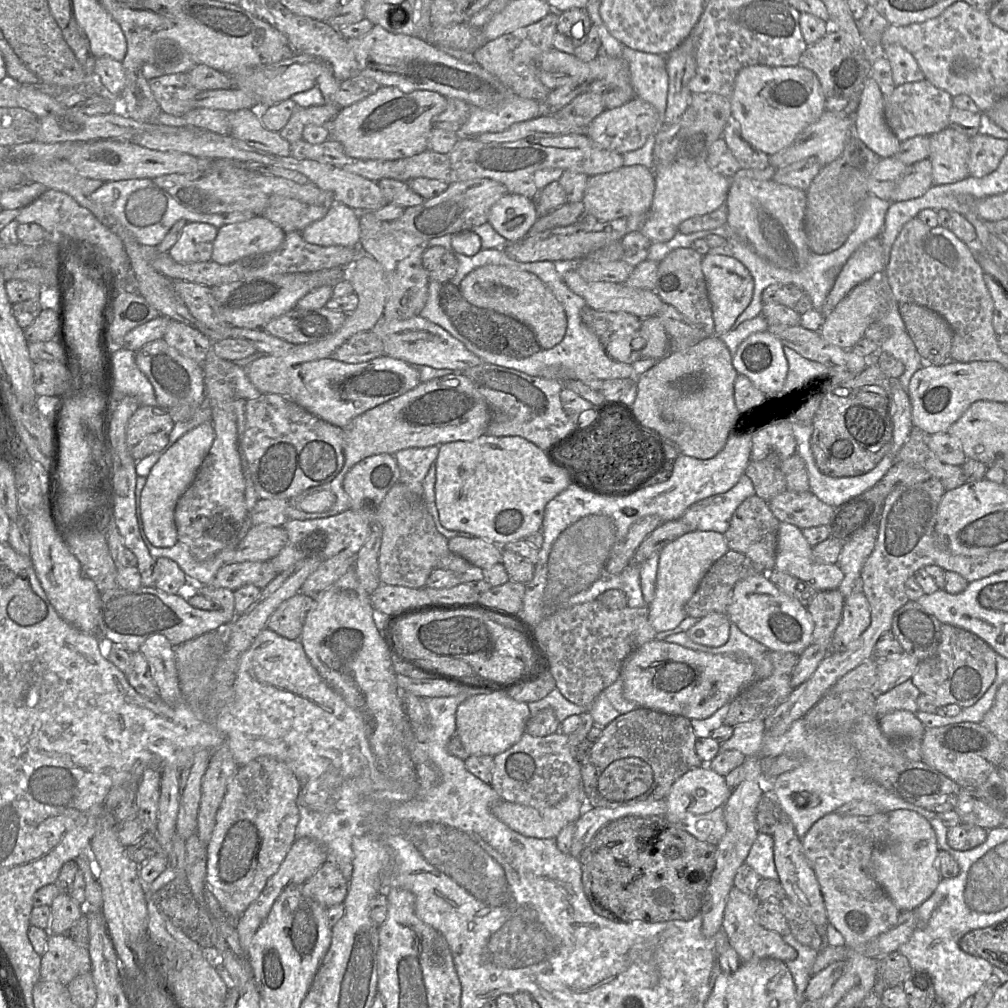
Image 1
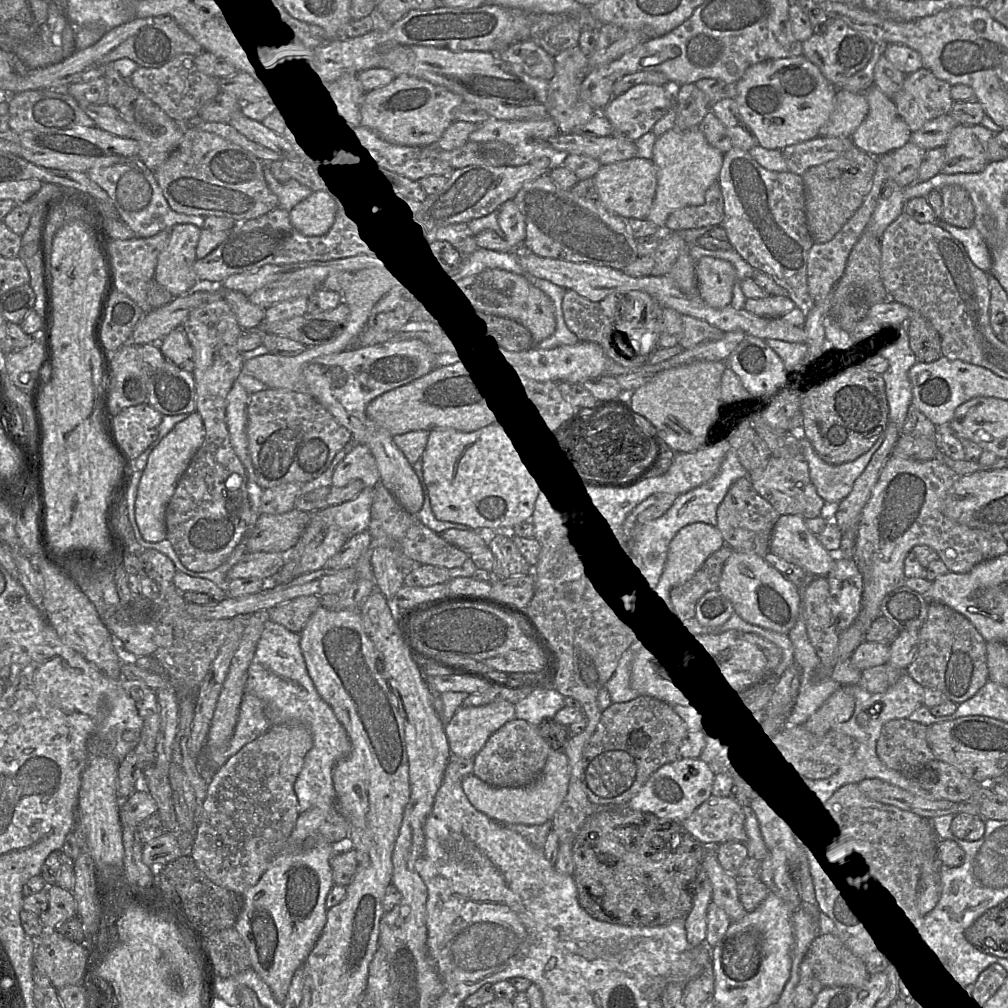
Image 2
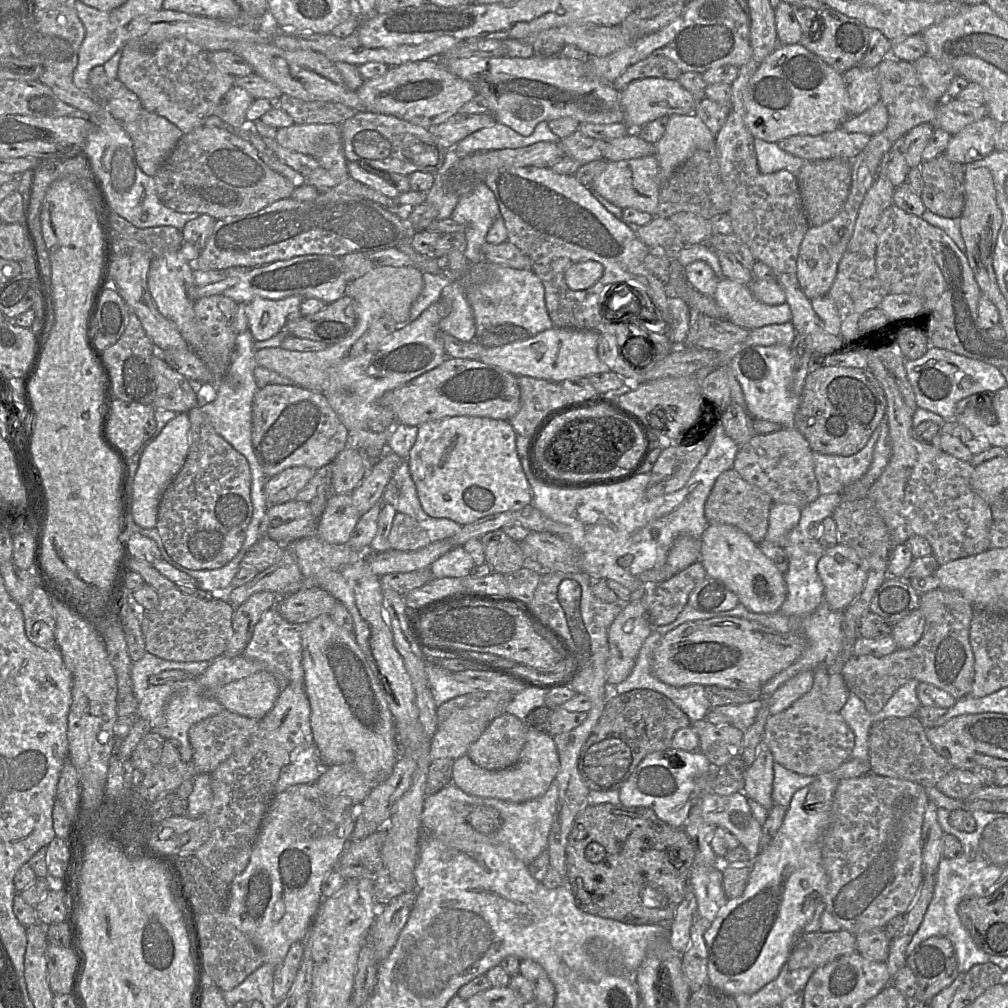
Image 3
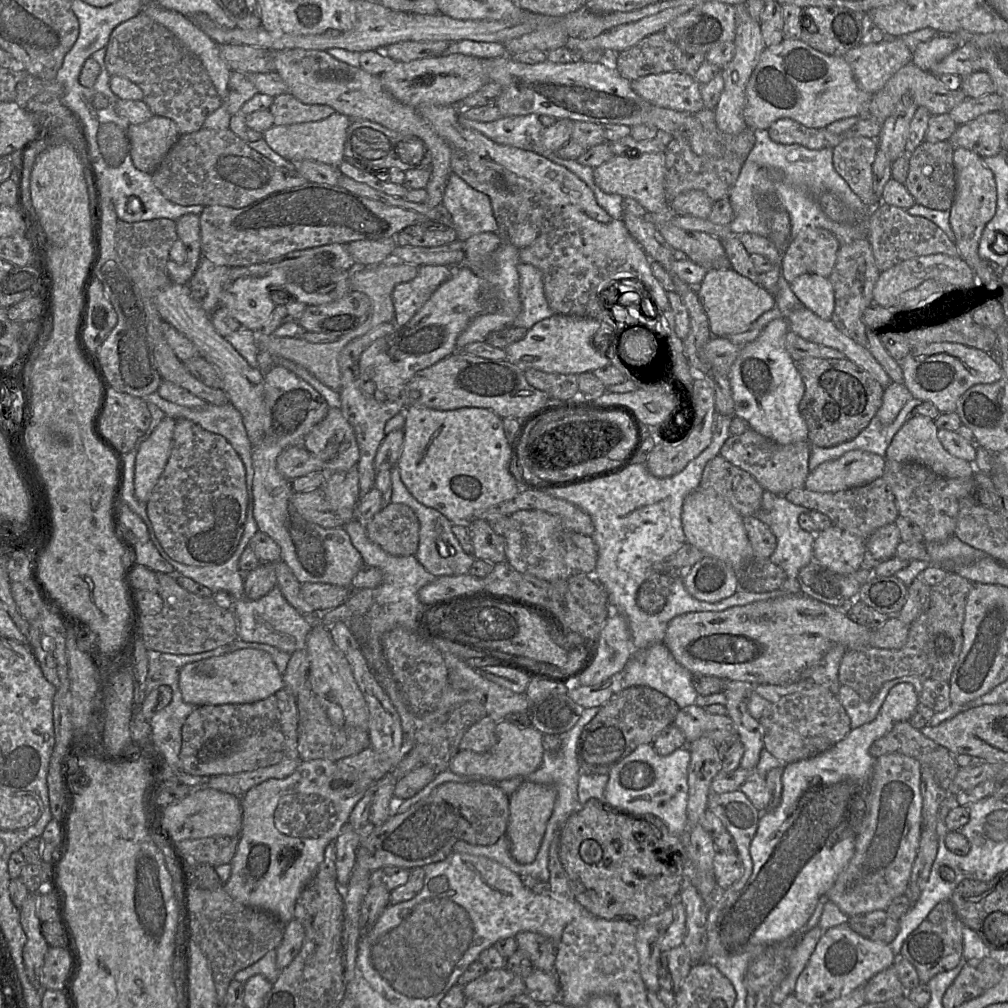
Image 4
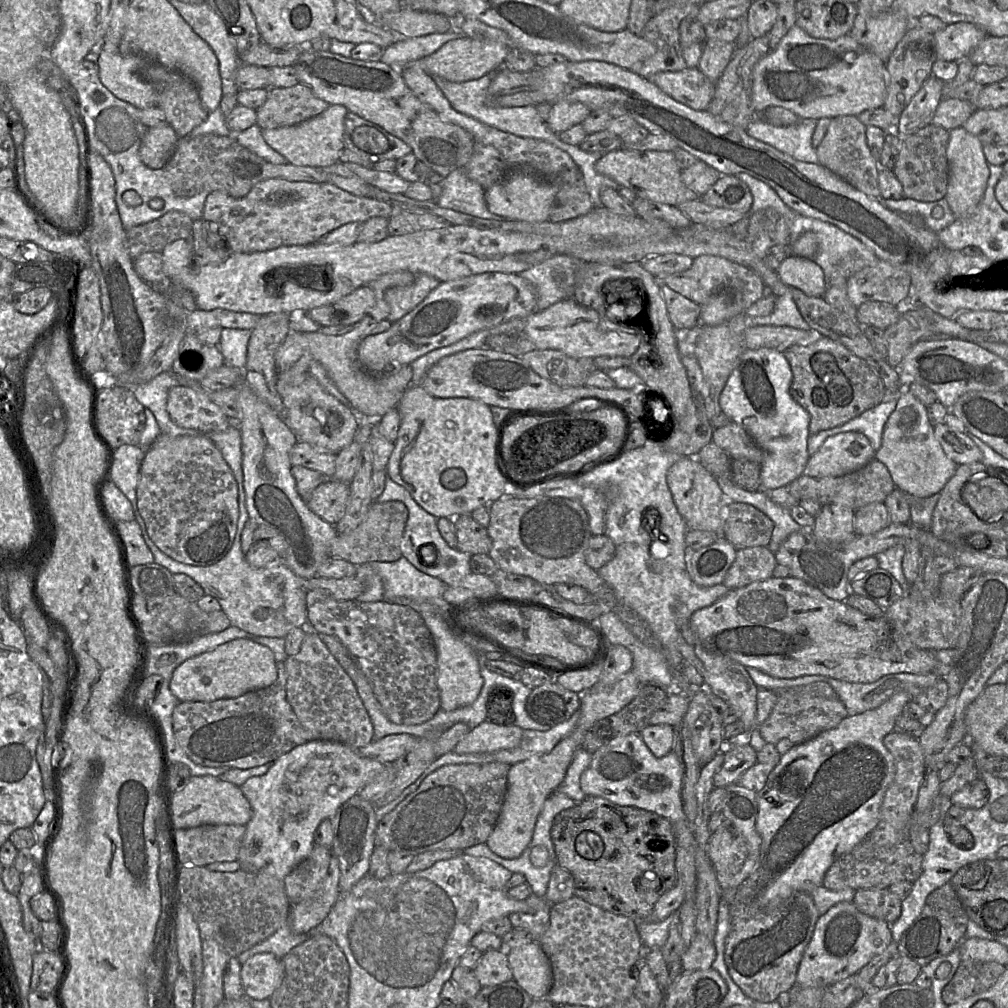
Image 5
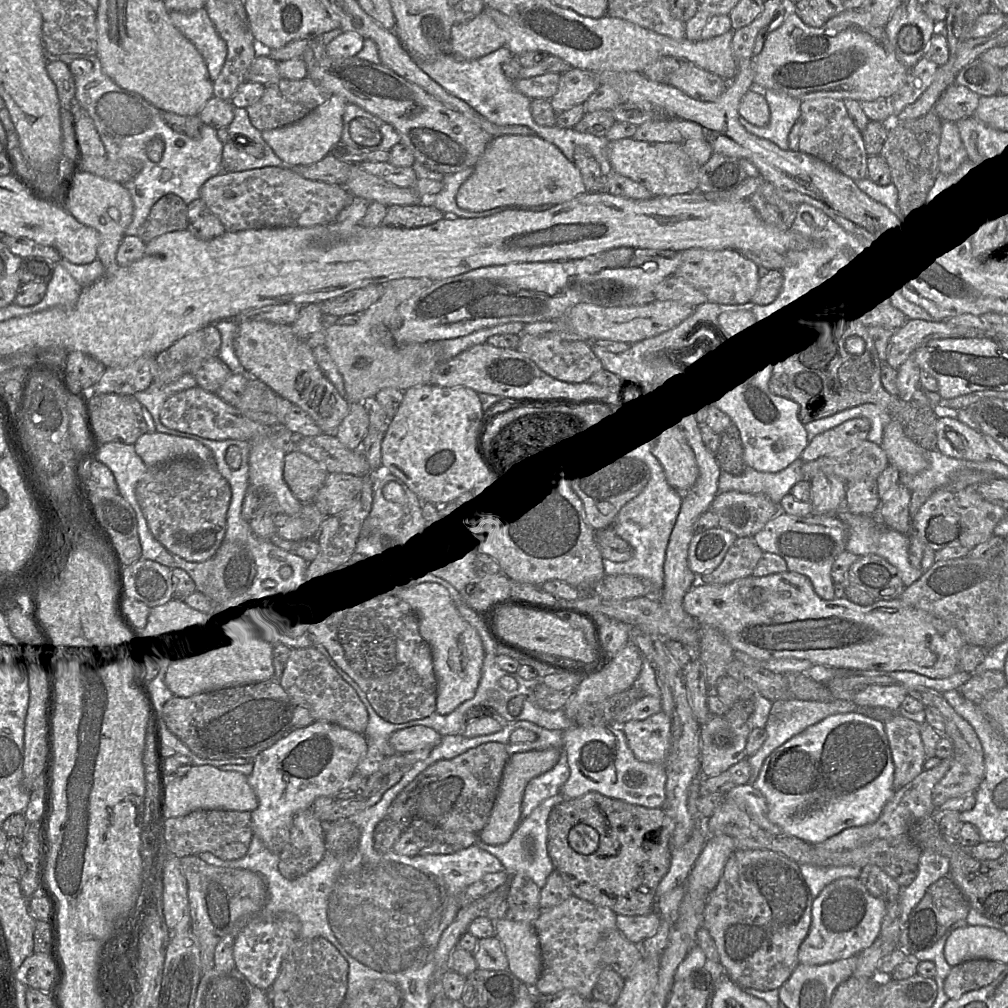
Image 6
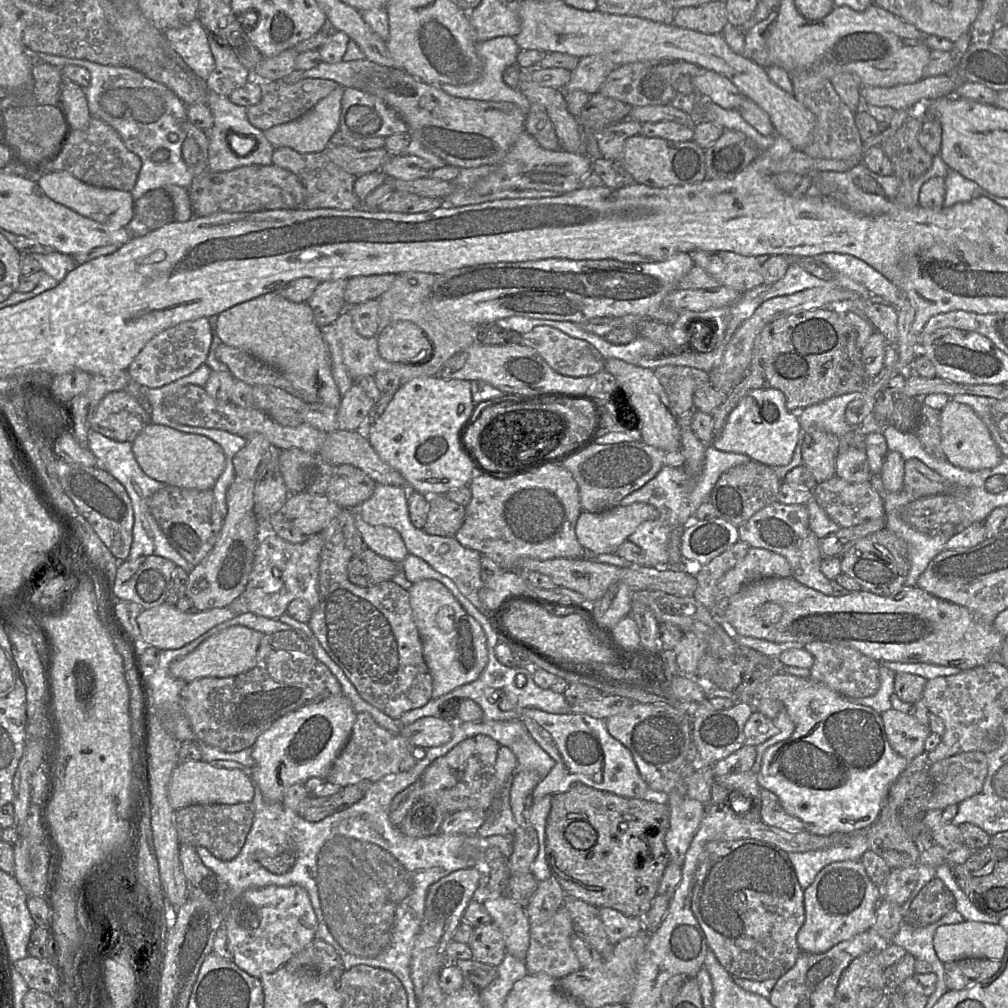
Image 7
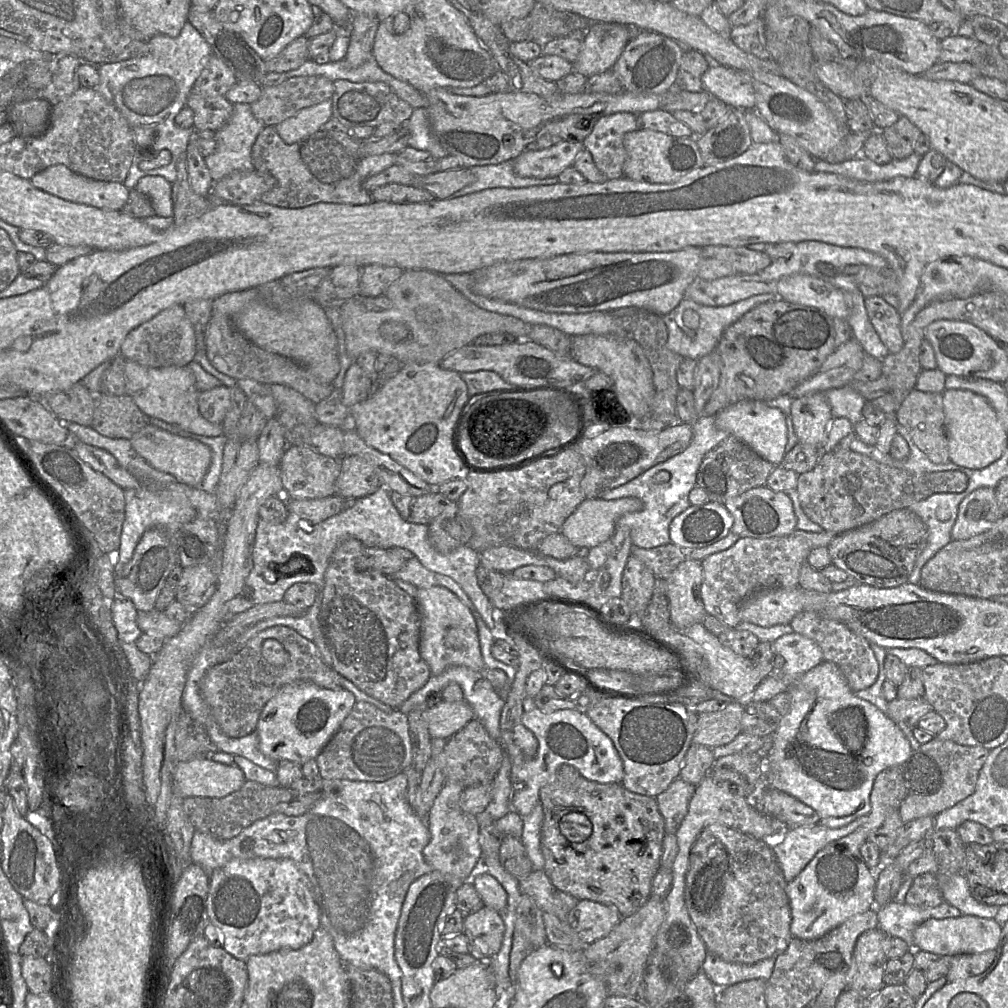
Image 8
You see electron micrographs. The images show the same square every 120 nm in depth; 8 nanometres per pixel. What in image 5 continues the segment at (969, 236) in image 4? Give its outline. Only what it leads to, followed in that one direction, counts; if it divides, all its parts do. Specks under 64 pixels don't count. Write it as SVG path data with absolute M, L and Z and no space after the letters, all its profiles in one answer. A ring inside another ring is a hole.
M963 126L949 130L946 150L949 178L945 196L955 219L969 217L976 209L985 192L990 175L980 140Z

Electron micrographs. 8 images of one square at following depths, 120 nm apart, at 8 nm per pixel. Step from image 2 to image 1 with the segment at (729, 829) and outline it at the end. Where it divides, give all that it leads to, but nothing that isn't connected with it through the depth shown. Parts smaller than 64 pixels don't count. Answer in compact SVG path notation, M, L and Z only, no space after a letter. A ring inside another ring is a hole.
M724 806L705 814L686 815L675 825L698 840L716 846L726 833Z

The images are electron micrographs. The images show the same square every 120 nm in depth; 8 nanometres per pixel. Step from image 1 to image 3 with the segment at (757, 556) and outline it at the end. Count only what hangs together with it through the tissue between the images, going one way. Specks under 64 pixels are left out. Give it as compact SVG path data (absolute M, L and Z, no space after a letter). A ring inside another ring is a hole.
M734 470L724 471L719 475L705 502L705 516L711 524L735 526L746 533L752 542L759 545L766 537L769 523L769 512L772 499L761 489L748 483Z

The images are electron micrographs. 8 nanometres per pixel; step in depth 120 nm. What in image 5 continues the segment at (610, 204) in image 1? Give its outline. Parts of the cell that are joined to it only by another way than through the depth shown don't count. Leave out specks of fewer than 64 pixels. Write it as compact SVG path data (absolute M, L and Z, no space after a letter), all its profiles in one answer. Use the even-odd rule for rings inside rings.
M621 146L604 154L596 163L595 168L599 174L635 192L636 197L644 197L671 206L698 199L698 195L684 185L673 151L630 150Z

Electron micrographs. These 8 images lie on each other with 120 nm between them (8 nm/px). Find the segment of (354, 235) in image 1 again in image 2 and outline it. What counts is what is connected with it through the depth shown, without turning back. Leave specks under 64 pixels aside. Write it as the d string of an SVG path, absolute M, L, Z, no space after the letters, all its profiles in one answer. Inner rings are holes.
M312 192L290 211L293 227L304 236L322 236L334 225L336 205L327 192Z

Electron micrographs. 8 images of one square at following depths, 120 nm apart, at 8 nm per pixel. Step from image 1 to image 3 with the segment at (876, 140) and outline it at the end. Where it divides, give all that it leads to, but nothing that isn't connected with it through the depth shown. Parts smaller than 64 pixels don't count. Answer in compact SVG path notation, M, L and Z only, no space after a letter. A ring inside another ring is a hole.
M878 100L865 112L859 115L850 116L839 128L847 133L865 133L868 136L872 136L884 130L887 123L887 108Z

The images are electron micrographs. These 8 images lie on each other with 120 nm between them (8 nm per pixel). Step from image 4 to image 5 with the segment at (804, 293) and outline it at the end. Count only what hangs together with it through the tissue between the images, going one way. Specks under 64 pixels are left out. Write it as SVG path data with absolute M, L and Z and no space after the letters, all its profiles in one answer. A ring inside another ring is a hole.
M787 253L781 260L777 273L788 286L811 297L824 297L827 289L824 272L813 260Z

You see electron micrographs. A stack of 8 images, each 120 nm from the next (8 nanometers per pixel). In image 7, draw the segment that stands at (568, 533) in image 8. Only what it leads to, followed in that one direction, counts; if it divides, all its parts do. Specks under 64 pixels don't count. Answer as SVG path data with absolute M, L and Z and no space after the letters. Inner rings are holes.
M641 502L618 505L601 513L582 511L576 523L575 533L582 547L593 555L614 554L643 521L657 517L658 512L652 505Z

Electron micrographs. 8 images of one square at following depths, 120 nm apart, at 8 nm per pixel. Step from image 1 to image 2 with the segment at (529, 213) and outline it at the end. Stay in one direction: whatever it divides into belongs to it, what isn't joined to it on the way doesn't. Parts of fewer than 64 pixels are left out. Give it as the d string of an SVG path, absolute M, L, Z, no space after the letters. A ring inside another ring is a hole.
M513 199L507 200L495 212L503 238L509 244L509 250L519 247L526 236L526 223L518 206Z

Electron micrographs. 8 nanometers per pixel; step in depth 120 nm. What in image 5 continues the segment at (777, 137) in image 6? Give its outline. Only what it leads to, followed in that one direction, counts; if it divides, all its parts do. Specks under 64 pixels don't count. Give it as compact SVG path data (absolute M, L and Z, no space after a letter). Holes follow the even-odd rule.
M754 119L747 128L749 135L792 156L798 161L819 164L812 136L816 120L800 119L790 126L774 126L765 120Z

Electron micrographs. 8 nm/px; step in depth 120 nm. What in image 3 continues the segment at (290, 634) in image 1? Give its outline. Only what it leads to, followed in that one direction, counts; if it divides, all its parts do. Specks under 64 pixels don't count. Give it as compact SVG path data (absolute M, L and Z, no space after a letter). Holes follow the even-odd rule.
M320 587L304 588L280 597L274 606L292 624L305 625L321 614L330 614L337 600Z

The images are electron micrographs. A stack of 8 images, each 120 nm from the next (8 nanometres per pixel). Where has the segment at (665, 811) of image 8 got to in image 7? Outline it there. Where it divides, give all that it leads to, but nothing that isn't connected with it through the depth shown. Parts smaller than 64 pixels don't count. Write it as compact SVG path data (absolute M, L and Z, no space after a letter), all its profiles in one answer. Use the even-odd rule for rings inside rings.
M676 789L668 793L666 803L670 811L670 824L665 835L665 845L670 860L682 867L687 850L705 814L706 805L680 794Z

